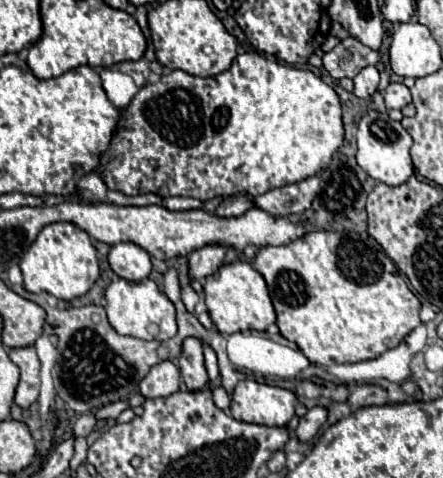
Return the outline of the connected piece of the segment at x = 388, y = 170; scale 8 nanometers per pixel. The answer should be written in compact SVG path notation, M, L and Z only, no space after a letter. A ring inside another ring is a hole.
M369 110L367 114L363 114L357 130L357 164L371 178L389 186L399 186L407 182L407 178L415 172L409 148L411 148L411 136L401 126L401 122L395 122L389 118L389 114L377 110Z

